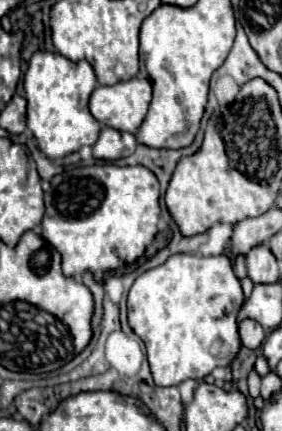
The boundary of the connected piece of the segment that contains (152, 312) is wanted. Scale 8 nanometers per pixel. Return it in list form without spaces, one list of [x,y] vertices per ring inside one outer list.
[[[171,255],[163,265],[139,275],[129,291],[129,325],[147,349],[153,381],[173,387],[187,379],[203,381],[215,367],[227,367],[241,349],[237,313],[243,303],[241,283],[227,255]]]

